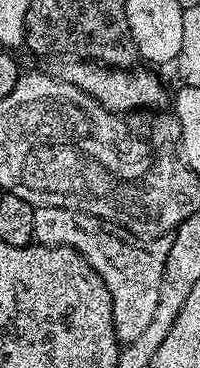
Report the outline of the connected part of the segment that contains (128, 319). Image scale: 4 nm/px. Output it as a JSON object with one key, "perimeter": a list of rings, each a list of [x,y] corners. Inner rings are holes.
{"perimeter":[[[142,246],[139,251],[104,255],[108,259],[96,261],[93,268],[105,283],[112,301],[112,317],[114,318],[114,332],[119,344],[125,345],[136,341],[144,329],[148,329],[148,321],[152,321],[152,313],[156,313],[156,301],[160,299],[160,281],[162,280],[162,266],[166,263],[165,250],[151,252]]]}

